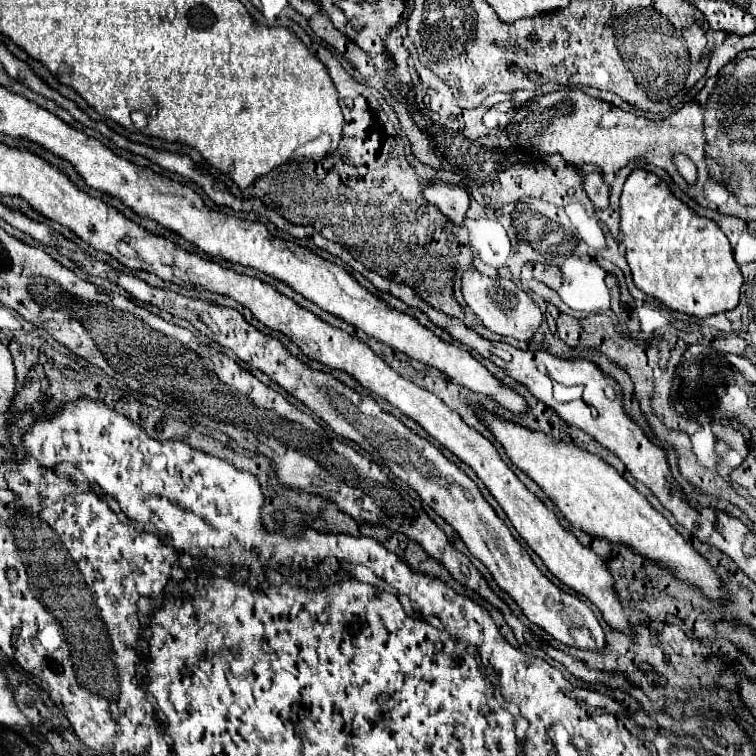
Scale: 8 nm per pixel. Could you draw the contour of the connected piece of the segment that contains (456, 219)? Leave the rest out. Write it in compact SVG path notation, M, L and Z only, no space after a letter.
M431 181L425 185L423 195L429 203L439 207L439 211L445 213L453 223L461 225L465 211L469 207L469 195L463 187L447 185L443 181Z

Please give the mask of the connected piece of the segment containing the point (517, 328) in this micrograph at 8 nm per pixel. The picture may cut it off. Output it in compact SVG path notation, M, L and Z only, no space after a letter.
M465 271L463 273L463 297L465 303L481 317L483 325L503 337L513 337L517 341L529 341L533 333L539 329L543 321L543 313L535 299L519 289L513 281L503 279L503 277L487 277L479 271Z

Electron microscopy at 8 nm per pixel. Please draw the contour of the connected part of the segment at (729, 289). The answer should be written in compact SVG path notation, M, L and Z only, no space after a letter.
M635 169L627 177L621 193L621 231L627 247L627 263L633 273L635 285L647 295L659 299L669 309L689 313L695 317L709 317L713 313L735 309L739 303L739 291L743 285L741 269L733 257L733 249L719 229L719 225L707 217L699 217L681 199L677 199L667 183L655 173Z

